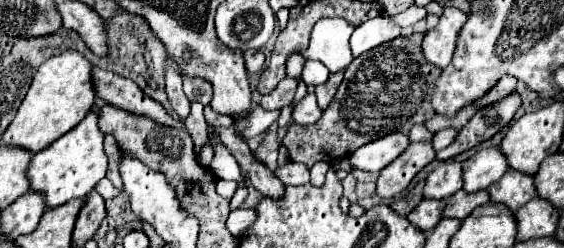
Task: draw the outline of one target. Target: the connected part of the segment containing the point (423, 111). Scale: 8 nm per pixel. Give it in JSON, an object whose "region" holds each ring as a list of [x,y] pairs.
{"region":[[[413,33],[409,37],[397,37],[355,57],[345,71],[335,99],[323,111],[321,119],[313,125],[289,125],[283,137],[289,159],[307,165],[307,169],[319,161],[333,163],[369,141],[395,131],[409,133],[411,125],[431,119],[435,115],[431,107],[431,95],[441,69],[425,61],[421,53],[421,41],[423,33]]]}

